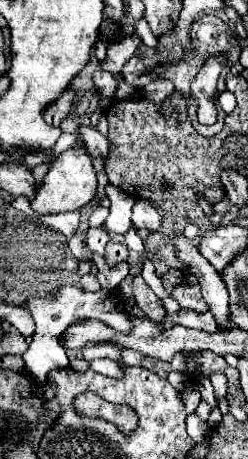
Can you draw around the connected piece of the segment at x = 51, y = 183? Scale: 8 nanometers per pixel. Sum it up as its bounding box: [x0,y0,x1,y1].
[31,142,97,216]

